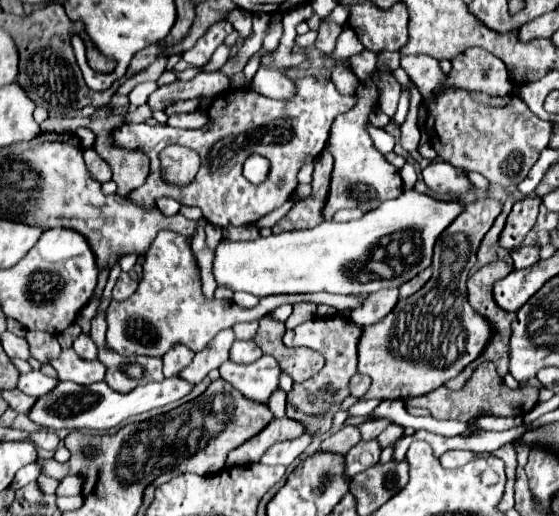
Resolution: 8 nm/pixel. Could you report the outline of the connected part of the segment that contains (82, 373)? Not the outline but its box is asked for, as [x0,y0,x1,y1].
[50,347,106,385]

